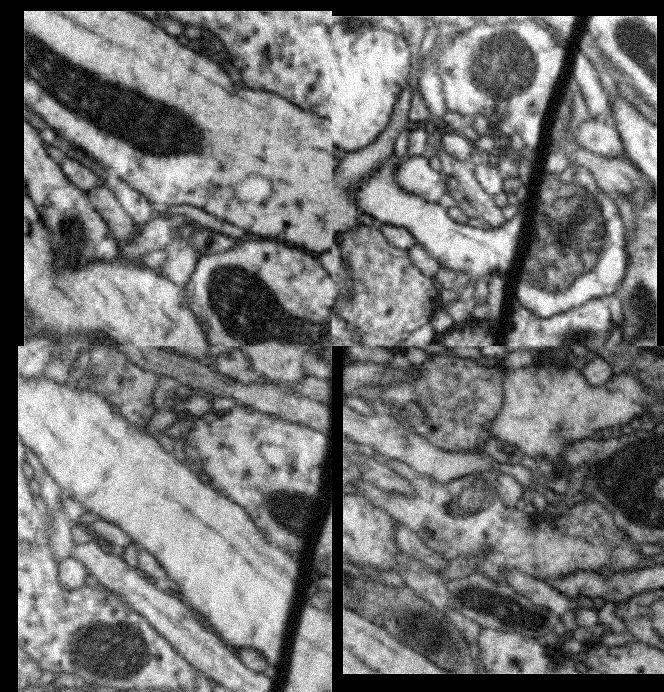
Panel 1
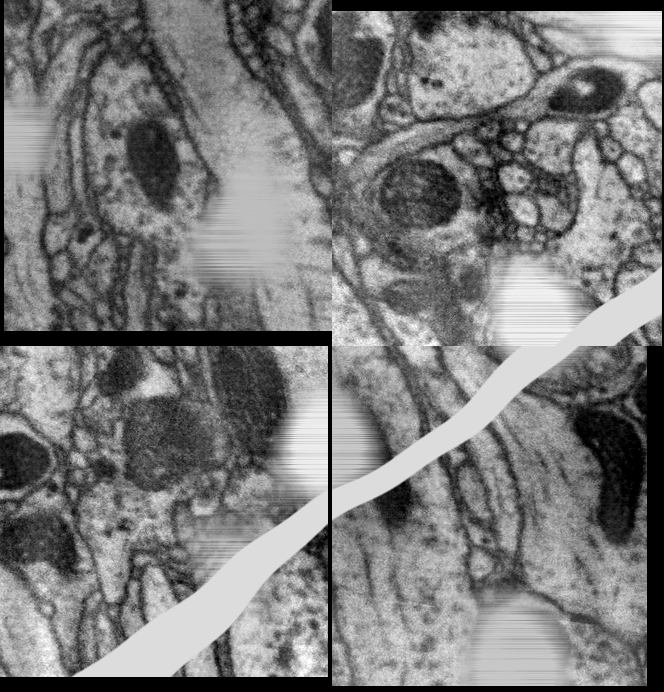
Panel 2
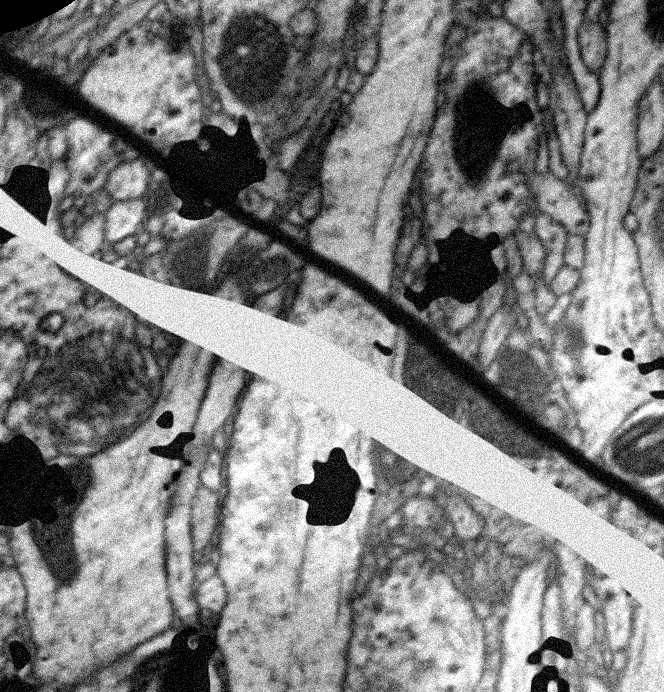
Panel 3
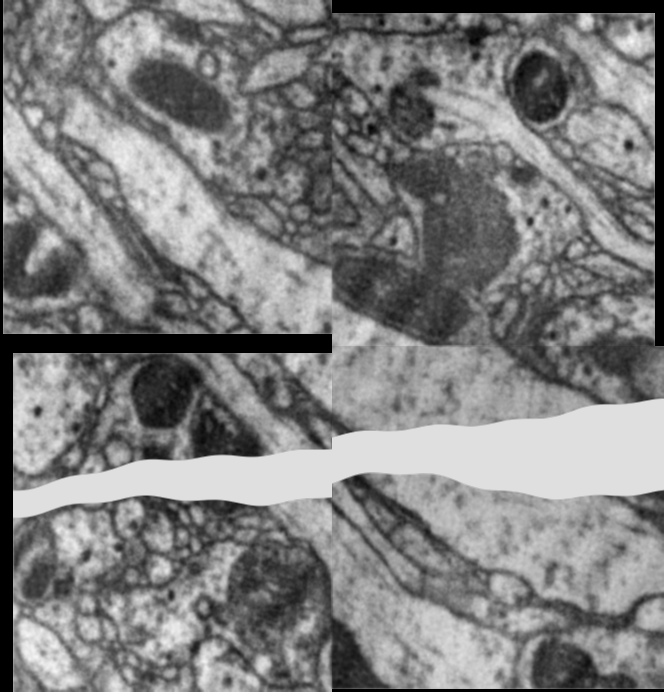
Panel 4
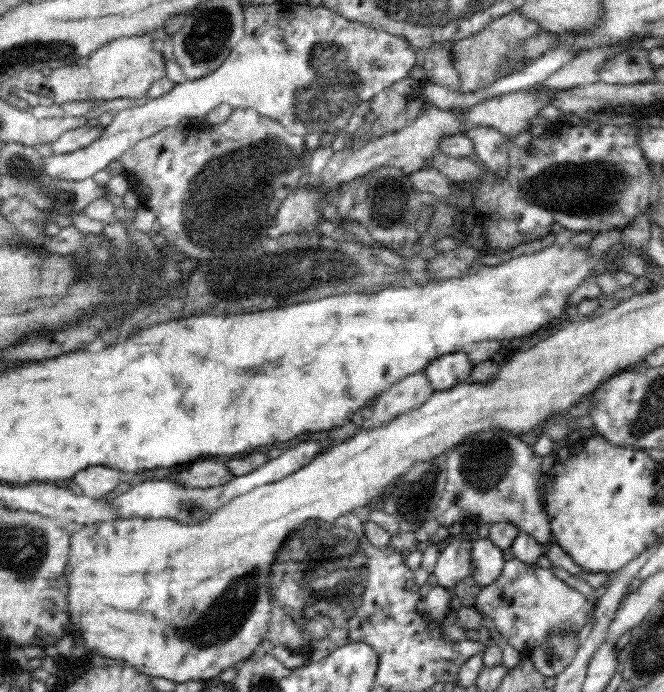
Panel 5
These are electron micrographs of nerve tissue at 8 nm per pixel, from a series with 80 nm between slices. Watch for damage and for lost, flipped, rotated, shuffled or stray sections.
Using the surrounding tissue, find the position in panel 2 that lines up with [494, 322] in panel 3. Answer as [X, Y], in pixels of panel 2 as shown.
[152, 316]

